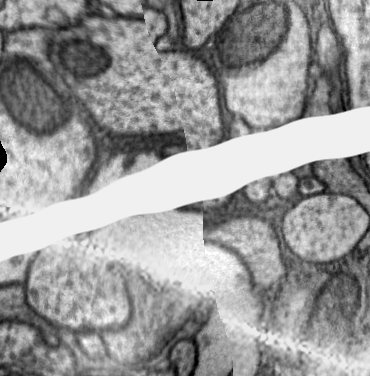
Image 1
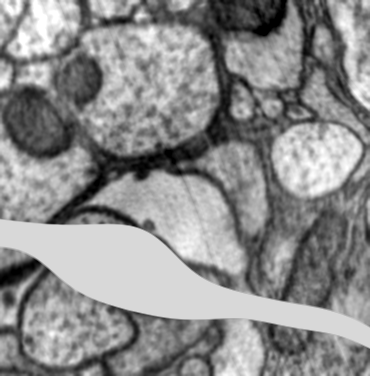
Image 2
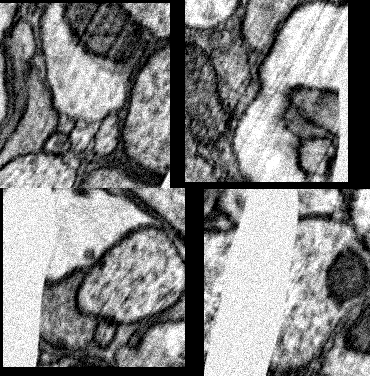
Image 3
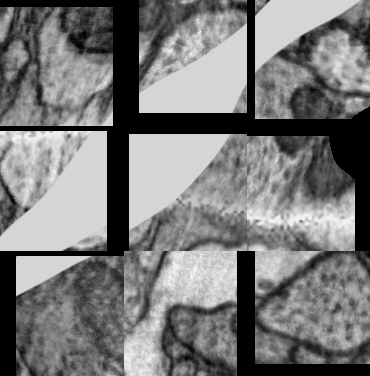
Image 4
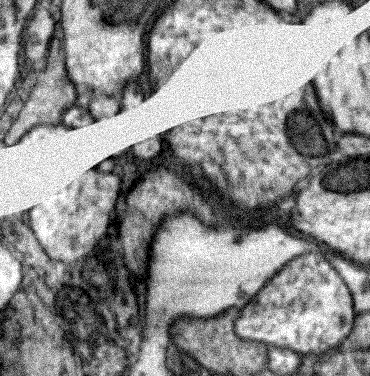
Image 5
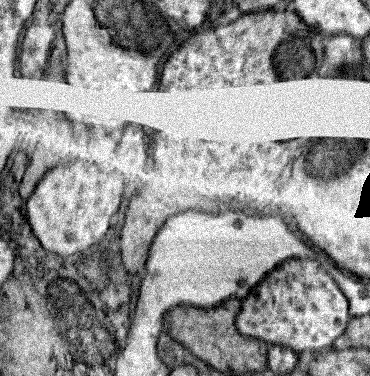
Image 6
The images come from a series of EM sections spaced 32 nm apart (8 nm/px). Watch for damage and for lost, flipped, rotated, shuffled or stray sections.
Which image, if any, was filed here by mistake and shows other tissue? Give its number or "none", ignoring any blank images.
none

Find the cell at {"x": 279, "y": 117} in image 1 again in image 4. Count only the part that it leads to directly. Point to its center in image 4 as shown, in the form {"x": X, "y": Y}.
{"x": 75, "y": 79}

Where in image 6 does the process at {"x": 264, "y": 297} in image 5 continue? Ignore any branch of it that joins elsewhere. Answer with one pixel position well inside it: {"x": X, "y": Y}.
{"x": 301, "y": 307}

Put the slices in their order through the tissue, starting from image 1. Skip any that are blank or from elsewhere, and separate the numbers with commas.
1, 2, 3, 4, 5, 6

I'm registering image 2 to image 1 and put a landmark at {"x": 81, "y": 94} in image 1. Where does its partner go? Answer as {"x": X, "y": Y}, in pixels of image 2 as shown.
{"x": 82, "y": 120}

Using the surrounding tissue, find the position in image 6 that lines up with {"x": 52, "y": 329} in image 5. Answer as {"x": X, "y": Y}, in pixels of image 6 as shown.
{"x": 42, "y": 316}

